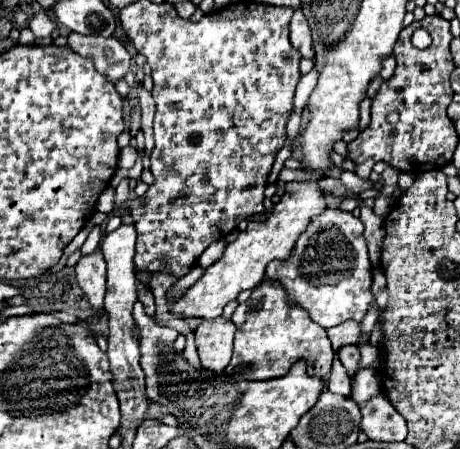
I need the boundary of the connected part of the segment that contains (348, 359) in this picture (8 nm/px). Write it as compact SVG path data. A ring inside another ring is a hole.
M354 344L342 346L342 348L338 350L338 358L340 358L340 362L344 364L344 368L348 370L348 374L350 374L350 376L354 376L354 374L356 374L356 370L358 370L358 360L360 360L358 346L354 346Z

